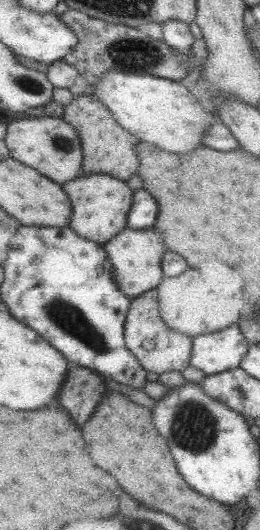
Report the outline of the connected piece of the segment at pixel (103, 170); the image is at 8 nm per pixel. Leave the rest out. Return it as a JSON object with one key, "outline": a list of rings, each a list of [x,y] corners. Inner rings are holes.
{"outline":[[[77,95],[68,105],[63,108],[62,120],[66,121],[79,136],[81,144],[82,160],[81,171],[83,175],[105,174],[119,180],[127,181],[132,175],[136,174],[139,168],[139,158],[135,153],[137,143],[141,142],[125,131],[105,108],[91,95]]]}

